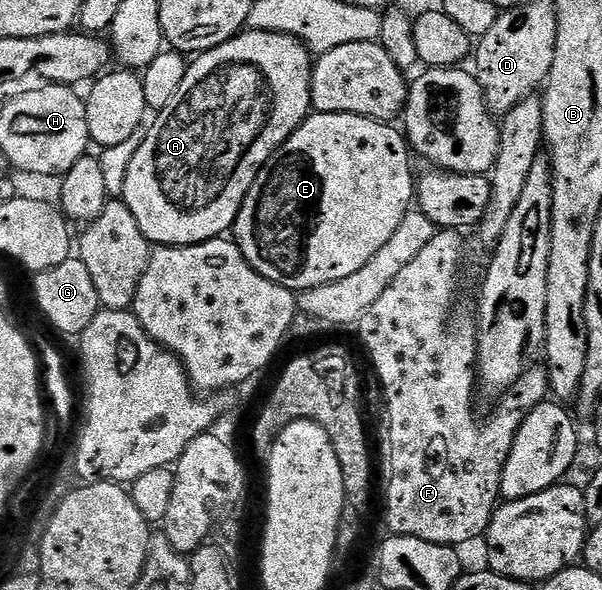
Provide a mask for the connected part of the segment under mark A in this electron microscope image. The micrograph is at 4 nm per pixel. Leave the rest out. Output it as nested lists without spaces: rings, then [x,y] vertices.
[[[251,30],[240,31],[228,41],[222,42],[221,45],[206,49],[189,63],[186,78],[182,78],[182,87],[178,89],[178,94],[174,94],[174,102],[170,102],[170,106],[162,109],[155,117],[156,121],[150,124],[146,134],[146,142],[142,142],[138,154],[134,154],[133,160],[130,161],[130,170],[126,173],[126,186],[122,199],[130,210],[130,214],[134,214],[142,234],[148,241],[156,246],[201,244],[207,240],[223,237],[227,233],[224,231],[227,228],[229,231],[235,225],[246,194],[250,194],[250,186],[254,186],[258,174],[266,166],[268,159],[292,137],[294,130],[302,127],[313,111],[312,99],[310,98],[313,63],[313,57],[304,47],[303,42],[296,40],[293,36],[287,36],[281,32],[253,32]]]

